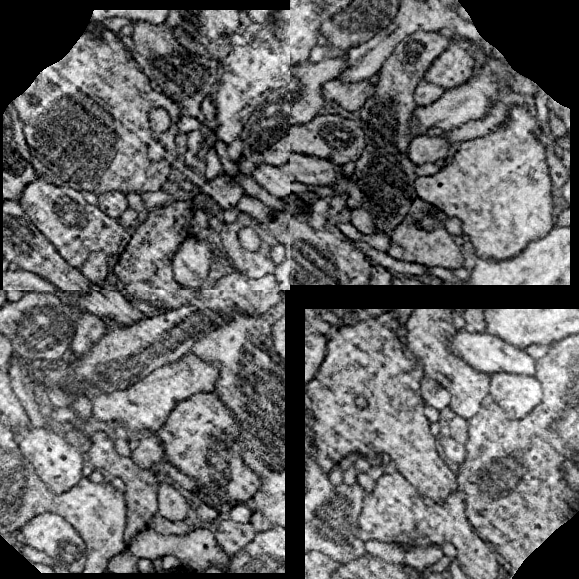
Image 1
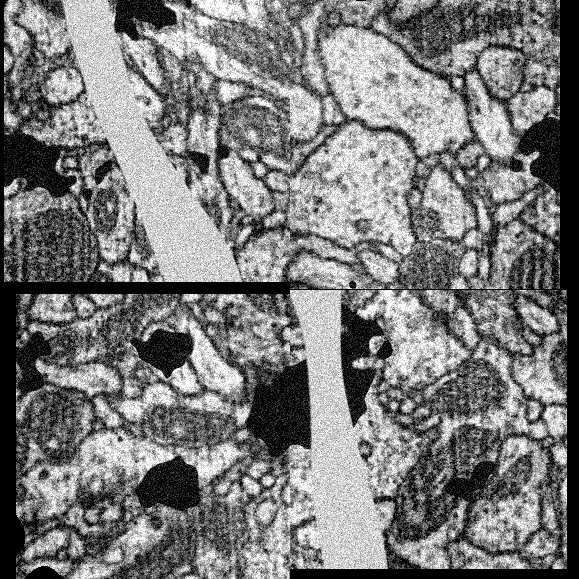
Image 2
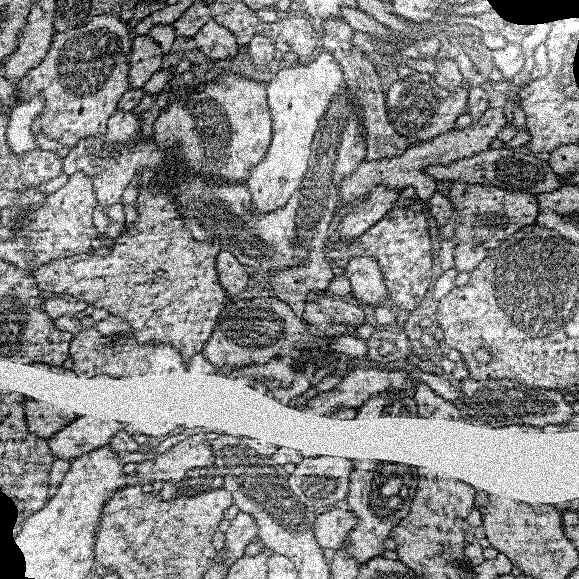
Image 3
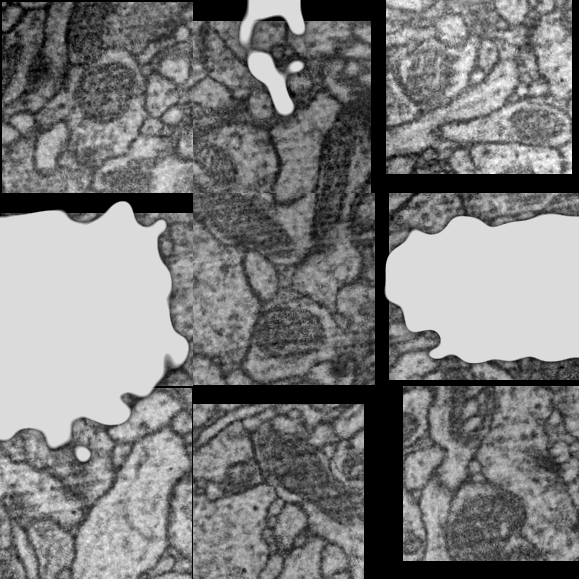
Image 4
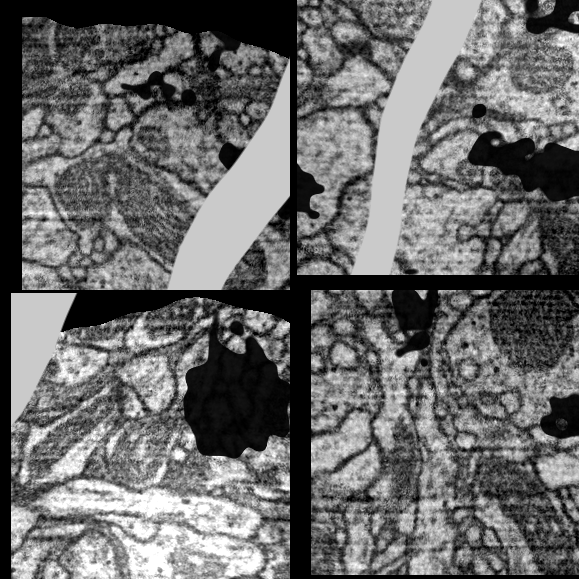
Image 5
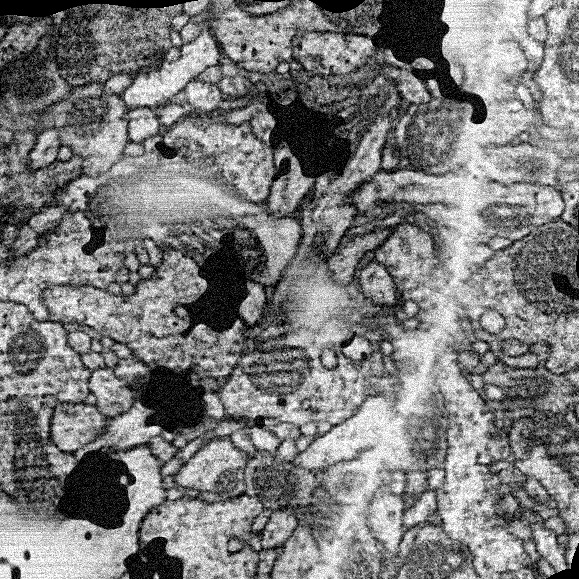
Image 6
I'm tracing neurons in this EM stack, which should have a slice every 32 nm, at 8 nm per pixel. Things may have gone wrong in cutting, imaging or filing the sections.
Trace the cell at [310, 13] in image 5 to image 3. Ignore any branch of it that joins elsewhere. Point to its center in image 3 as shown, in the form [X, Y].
[65, 323]

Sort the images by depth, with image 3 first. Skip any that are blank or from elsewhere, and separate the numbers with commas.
3, 4, 1, 2, 6, 5

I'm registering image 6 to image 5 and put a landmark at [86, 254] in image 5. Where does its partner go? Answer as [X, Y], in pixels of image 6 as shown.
[133, 271]

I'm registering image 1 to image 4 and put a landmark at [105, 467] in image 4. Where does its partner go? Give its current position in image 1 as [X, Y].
[561, 351]

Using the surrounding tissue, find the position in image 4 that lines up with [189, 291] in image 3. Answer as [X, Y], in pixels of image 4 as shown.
[221, 301]

